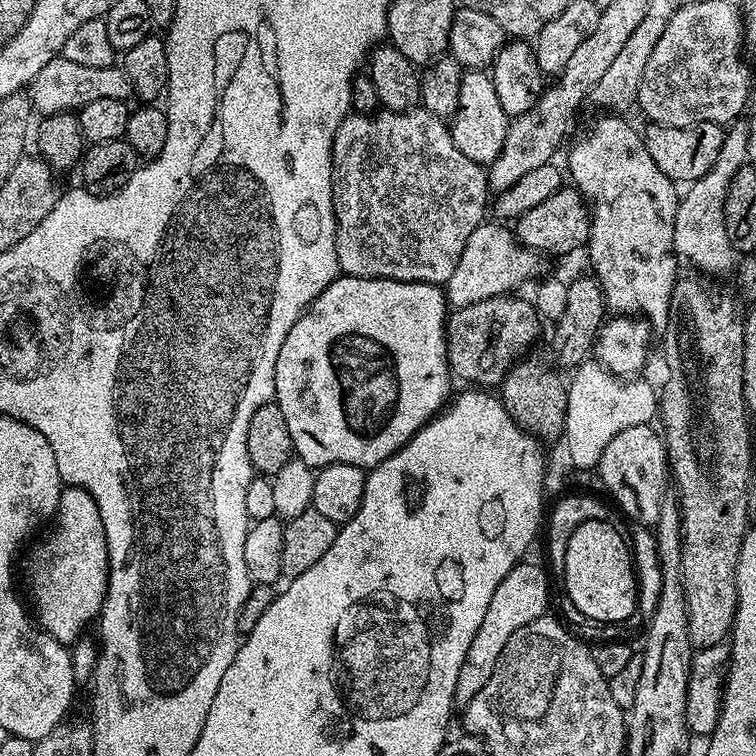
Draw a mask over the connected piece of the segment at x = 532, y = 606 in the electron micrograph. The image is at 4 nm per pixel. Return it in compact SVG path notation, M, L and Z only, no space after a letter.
M521 562L515 564L498 582L498 590L494 590L494 598L490 598L490 606L486 610L486 618L482 618L482 626L478 626L478 634L474 634L474 642L470 642L470 650L466 650L466 662L462 662L462 670L458 674L458 686L456 687L457 705L463 706L490 682L494 674L494 666L506 646L510 642L510 634L530 622L534 622L539 616L545 615L548 609L548 576L549 573L543 567L536 564Z

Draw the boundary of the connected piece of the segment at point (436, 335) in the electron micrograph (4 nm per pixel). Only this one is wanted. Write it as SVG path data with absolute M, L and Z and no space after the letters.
M341 275L294 322L294 326L286 334L286 342L282 342L282 350L278 350L276 363L276 395L274 403L286 414L286 426L290 430L292 451L314 470L331 464L349 464L365 470L371 470L386 458L393 456L418 430L423 428L433 416L437 415L449 403L448 355L446 354L446 292L443 287L422 282L406 282L405 280L371 280L365 276Z

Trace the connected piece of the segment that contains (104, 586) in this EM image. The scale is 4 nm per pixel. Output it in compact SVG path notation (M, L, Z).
M65 487L60 493L60 501L56 514L50 521L48 533L37 542L28 556L28 565L24 572L28 575L28 596L34 620L43 631L60 644L71 646L81 639L84 627L95 621L104 608L104 599L108 589L108 551L106 550L102 514L98 514L98 506L94 498L85 488Z

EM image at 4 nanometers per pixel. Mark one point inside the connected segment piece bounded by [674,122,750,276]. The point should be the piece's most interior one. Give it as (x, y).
(701, 240)

